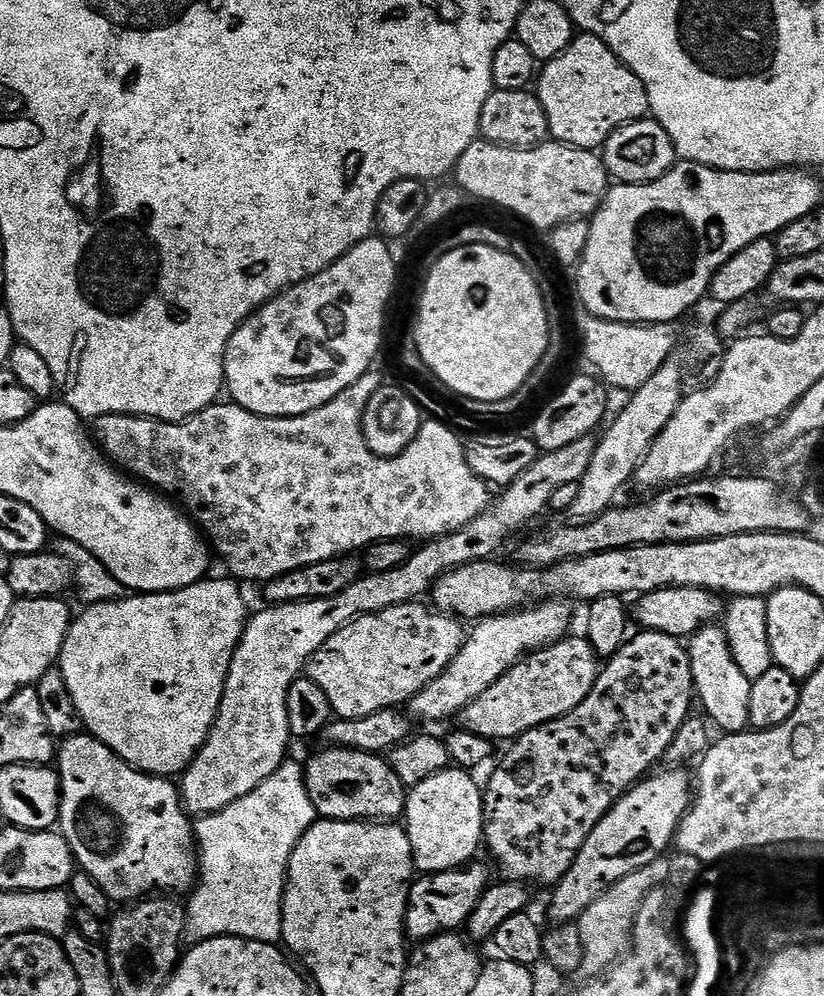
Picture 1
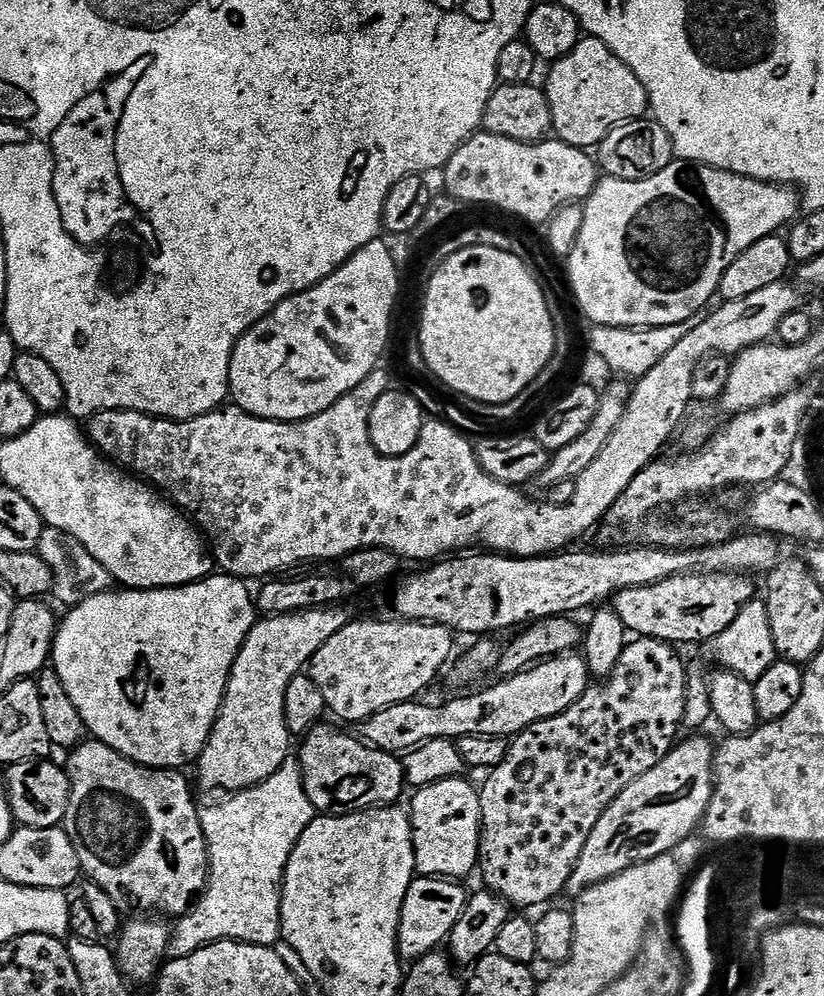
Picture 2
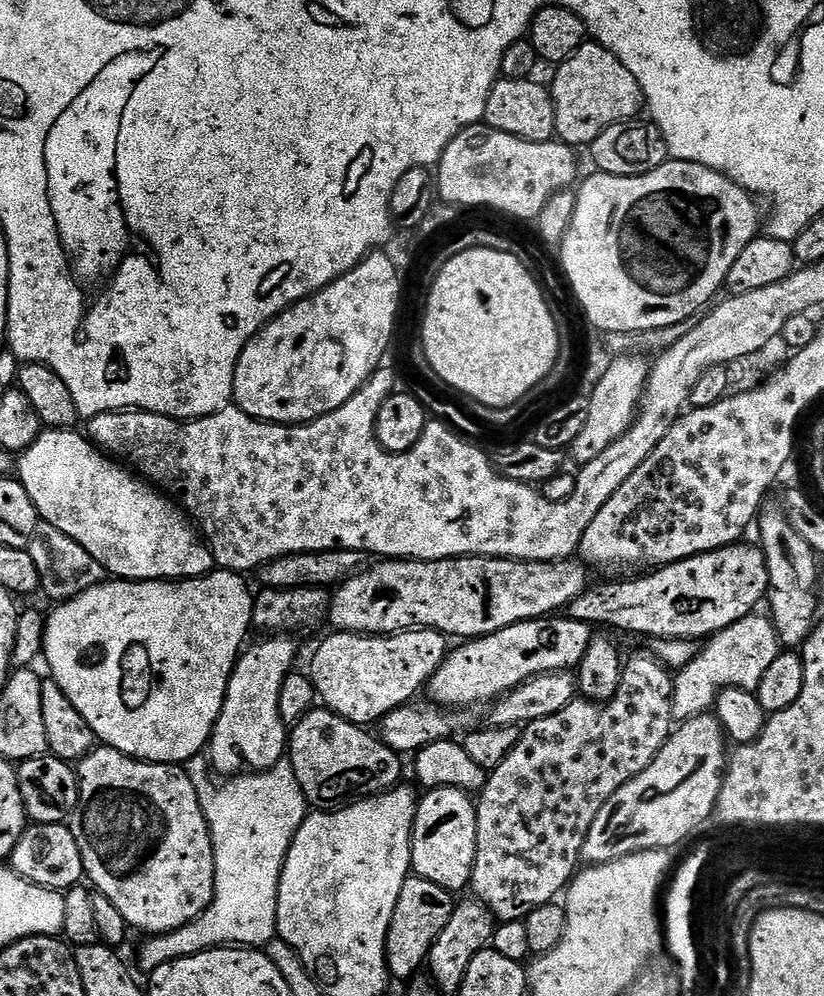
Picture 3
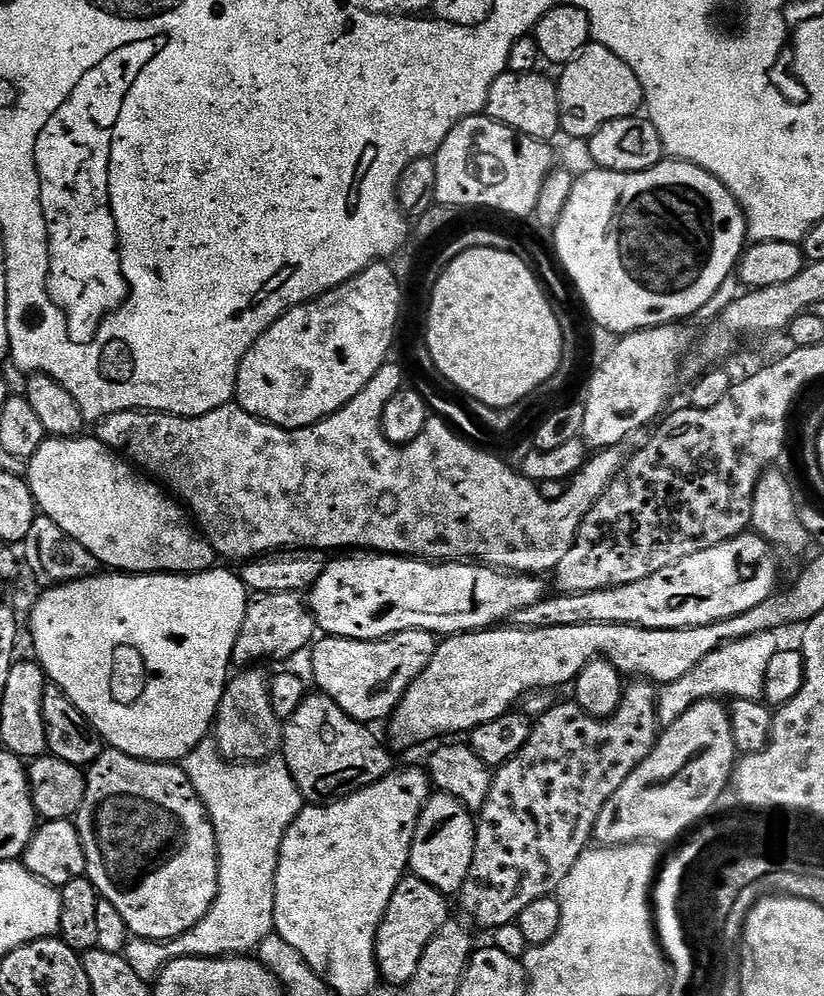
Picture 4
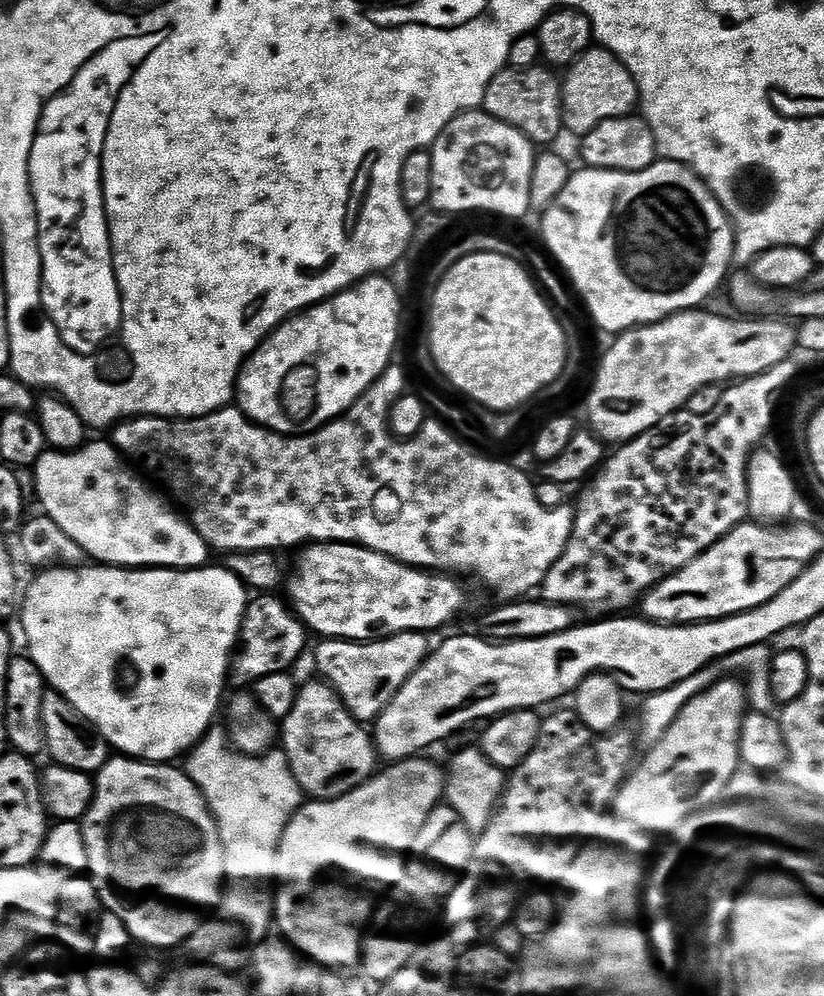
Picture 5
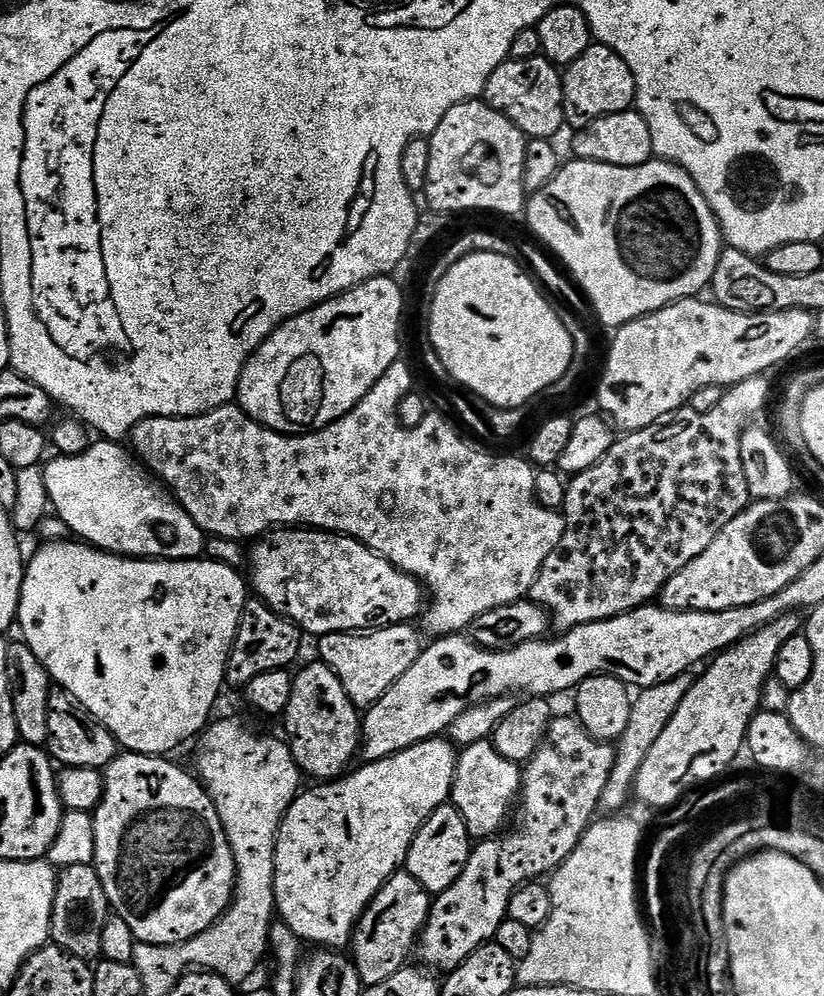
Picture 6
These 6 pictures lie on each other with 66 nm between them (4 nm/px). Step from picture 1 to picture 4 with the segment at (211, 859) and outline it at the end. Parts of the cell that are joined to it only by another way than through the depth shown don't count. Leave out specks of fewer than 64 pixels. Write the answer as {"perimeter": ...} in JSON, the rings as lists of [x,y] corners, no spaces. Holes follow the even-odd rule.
{"perimeter":[[[206,738],[201,744],[194,746],[190,754],[184,756],[182,767],[214,826],[218,858],[218,895],[206,915],[194,927],[186,930],[181,936],[175,936],[173,940],[157,942],[129,939],[122,955],[132,963],[133,970],[141,974],[152,971],[155,973],[164,967],[169,958],[178,956],[242,956],[255,953],[259,949],[262,938],[271,934],[276,926],[276,871],[280,861],[280,847],[286,830],[306,806],[305,798],[298,790],[283,755],[280,754],[269,756],[266,760],[258,760],[255,764],[237,764],[225,760],[215,739]]]}

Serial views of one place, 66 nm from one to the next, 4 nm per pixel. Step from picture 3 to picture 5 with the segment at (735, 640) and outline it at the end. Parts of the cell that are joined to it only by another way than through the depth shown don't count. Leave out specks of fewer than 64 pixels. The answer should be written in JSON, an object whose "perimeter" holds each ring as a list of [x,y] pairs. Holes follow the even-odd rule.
{"perimeter":[[[758,644],[750,646],[744,650],[738,650],[725,656],[719,663],[709,664],[707,668],[698,670],[690,678],[685,678],[683,682],[678,682],[678,686],[670,686],[661,692],[649,692],[643,697],[644,705],[640,708],[640,732],[638,728],[638,740],[644,746],[656,744],[670,730],[674,718],[685,706],[687,706],[698,693],[705,692],[711,684],[716,683],[721,673],[735,674],[742,678],[748,693],[748,704],[751,711],[771,713],[777,707],[778,701],[772,697],[772,687],[770,686],[770,666],[774,655],[773,649],[768,644]],[[720,668],[724,672],[720,672]],[[720,672],[720,673],[719,673]],[[737,672],[737,673],[736,673]],[[772,707],[774,707],[772,709]]]}

